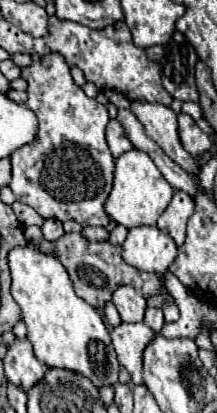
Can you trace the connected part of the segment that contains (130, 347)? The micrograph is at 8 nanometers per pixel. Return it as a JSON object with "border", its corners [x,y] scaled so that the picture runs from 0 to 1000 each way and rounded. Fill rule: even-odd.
{"border":[[[553,782],[516,797],[516,835],[544,874],[608,903],[608,923],[654,930],[654,850],[710,821],[710,801],[673,782]]]}

